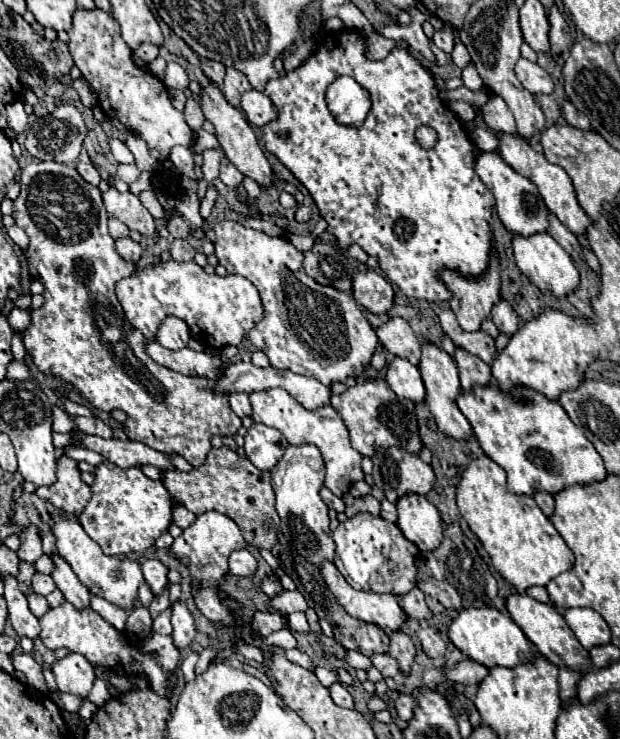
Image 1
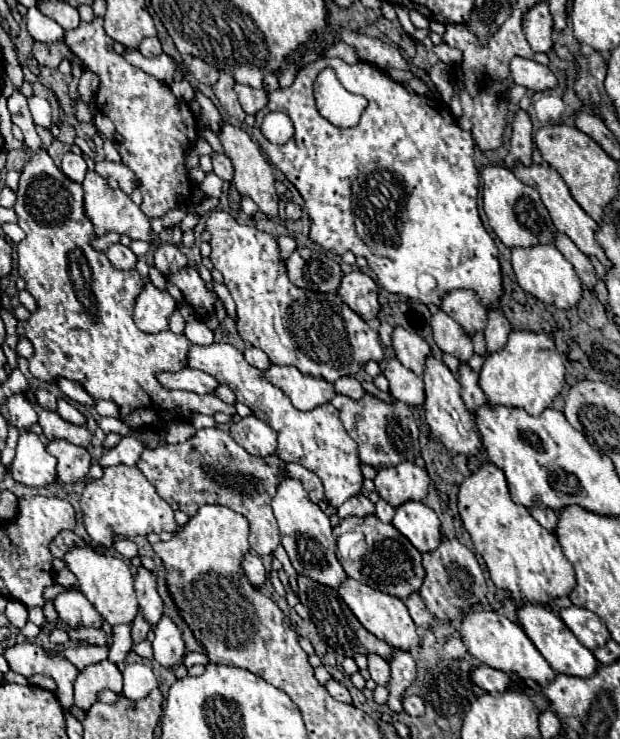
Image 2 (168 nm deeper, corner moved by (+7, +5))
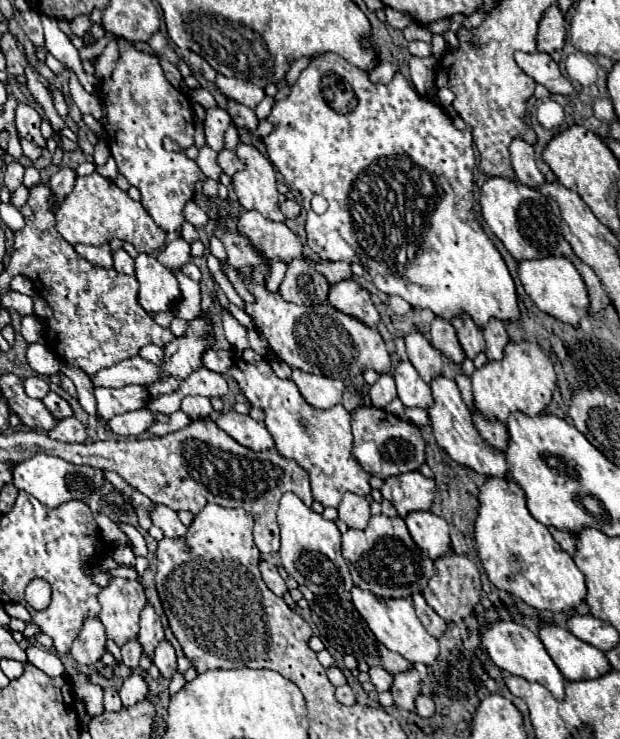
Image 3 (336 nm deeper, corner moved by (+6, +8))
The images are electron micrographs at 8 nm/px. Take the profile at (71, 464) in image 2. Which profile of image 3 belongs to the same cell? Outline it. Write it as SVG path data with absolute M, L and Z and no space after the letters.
M71 416L71 418L59 420L57 426L49 432L49 436L53 440L65 442L65 444L83 444L87 438L87 432L85 432L83 424L75 416Z

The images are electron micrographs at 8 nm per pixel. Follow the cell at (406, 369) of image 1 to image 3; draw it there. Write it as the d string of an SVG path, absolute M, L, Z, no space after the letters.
M409 360L399 362L399 366L393 370L393 378L397 382L397 396L407 408L419 406L427 410L433 404L429 384L421 380L421 376Z

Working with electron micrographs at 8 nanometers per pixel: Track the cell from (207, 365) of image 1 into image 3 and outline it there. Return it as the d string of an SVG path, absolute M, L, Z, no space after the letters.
M207 348L203 354L203 366L211 372L223 374L237 382L239 390L247 396L251 406L257 406L265 414L265 426L271 432L277 452L285 458L297 460L311 478L313 498L323 506L337 508L345 492L355 492L359 496L367 496L371 492L369 474L363 466L351 456L353 436L351 436L351 416L349 412L337 404L329 410L313 408L299 394L295 382L279 378L271 366L261 360L259 364L249 364L235 350L219 350Z

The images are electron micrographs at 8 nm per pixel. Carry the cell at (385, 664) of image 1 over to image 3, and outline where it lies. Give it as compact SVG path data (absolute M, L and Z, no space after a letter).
M373 666L373 668L369 670L369 676L371 676L371 682L373 682L373 686L377 688L377 692L385 692L385 690L389 690L391 684L393 684L393 674L387 672L385 668Z

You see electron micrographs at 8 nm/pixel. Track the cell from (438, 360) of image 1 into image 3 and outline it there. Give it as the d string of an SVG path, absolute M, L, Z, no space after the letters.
M437 376L437 378L431 382L431 392L433 392L433 406L429 408L429 420L431 420L431 428L433 428L433 434L435 434L437 444L439 444L455 462L459 462L459 464L469 466L469 468L473 468L475 472L485 474L485 476L505 478L507 472L509 472L505 454L503 454L501 450L493 448L491 444L487 444L487 442L479 436L477 428L475 428L473 422L471 422L471 412L469 412L467 404L463 402L461 392L459 392L455 380L445 378L445 376Z

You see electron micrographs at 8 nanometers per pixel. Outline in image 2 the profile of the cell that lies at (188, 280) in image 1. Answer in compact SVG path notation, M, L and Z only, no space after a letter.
M186 267L186 269L170 275L170 279L180 287L186 301L194 307L194 311L200 317L206 317L208 313L214 313L216 295L206 289L204 281L200 279L200 275L192 267Z

